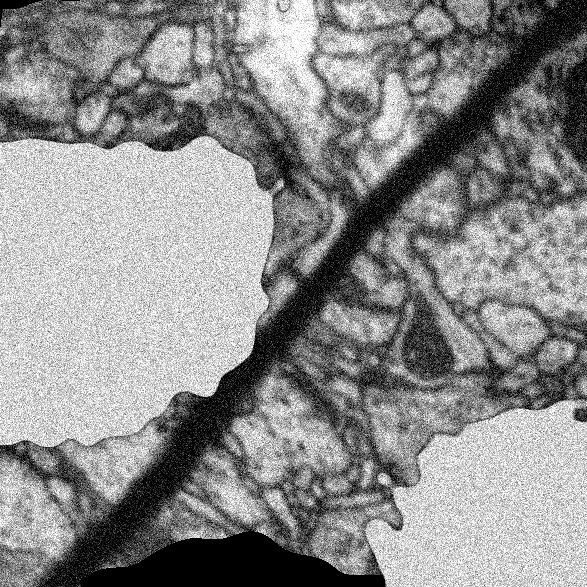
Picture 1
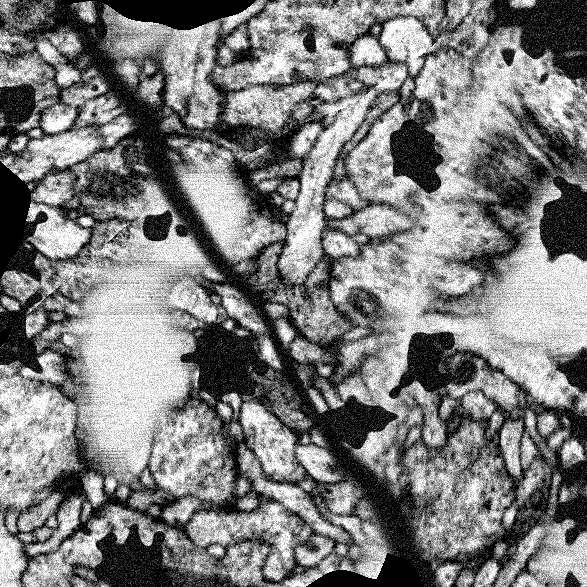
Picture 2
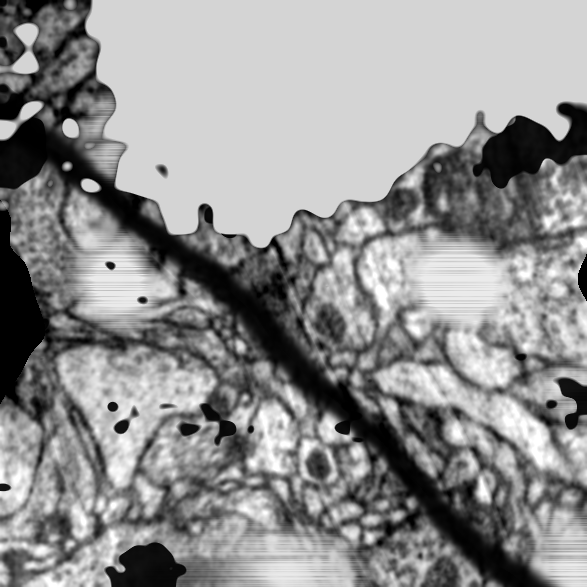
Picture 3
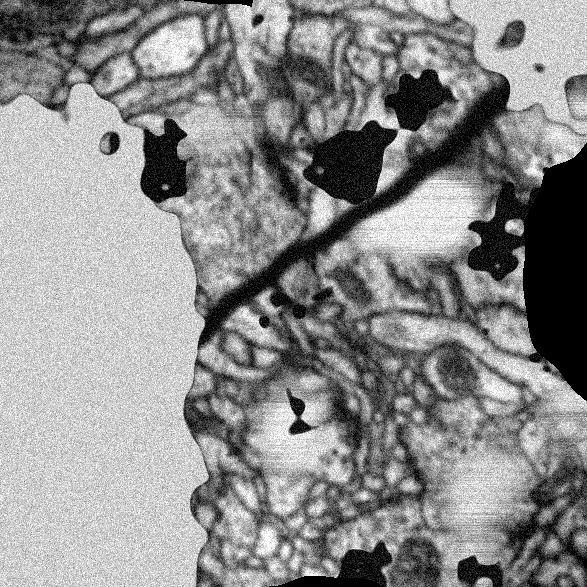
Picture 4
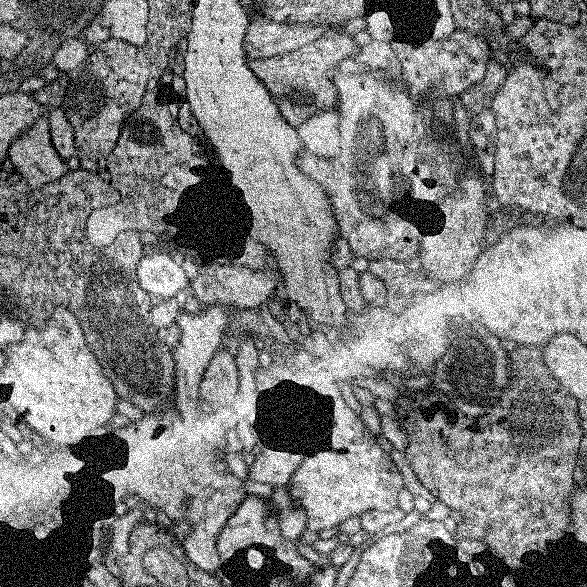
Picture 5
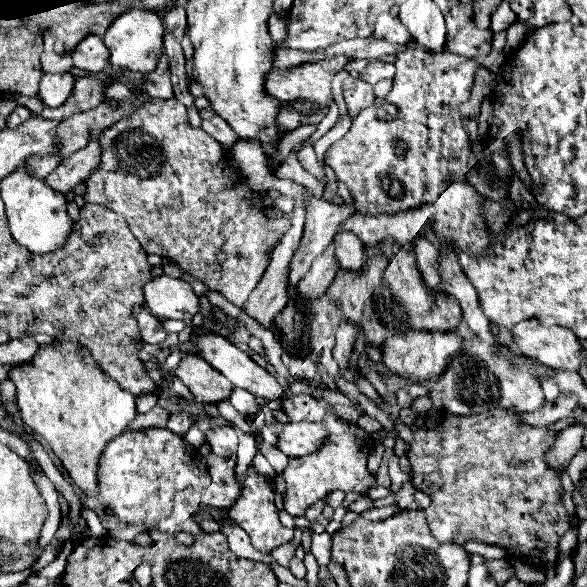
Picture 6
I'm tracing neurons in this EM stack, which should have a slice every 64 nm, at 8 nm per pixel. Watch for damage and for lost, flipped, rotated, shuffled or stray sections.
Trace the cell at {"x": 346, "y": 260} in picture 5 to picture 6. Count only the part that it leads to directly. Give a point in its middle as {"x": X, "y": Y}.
{"x": 306, "y": 153}

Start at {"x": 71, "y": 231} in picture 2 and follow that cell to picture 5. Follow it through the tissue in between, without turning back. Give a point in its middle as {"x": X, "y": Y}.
{"x": 32, "y": 153}

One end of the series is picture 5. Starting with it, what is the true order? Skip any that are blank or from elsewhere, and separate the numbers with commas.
5, 1, 6, 4, 2, 3

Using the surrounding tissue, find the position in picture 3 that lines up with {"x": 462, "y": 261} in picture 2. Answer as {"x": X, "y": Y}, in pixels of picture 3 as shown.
{"x": 408, "y": 291}

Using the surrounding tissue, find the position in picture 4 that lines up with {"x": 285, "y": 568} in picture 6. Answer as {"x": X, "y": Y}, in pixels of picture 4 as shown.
{"x": 264, "y": 578}

